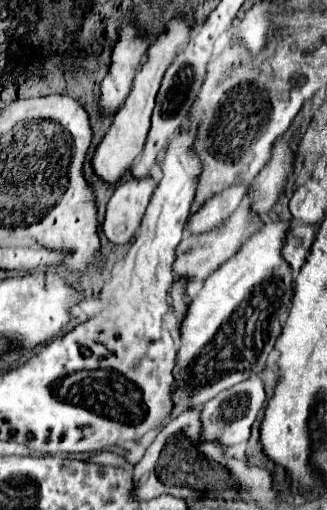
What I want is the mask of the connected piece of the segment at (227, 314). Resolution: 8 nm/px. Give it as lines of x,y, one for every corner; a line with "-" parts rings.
292,219
268,221
256,235
252,235
238,249
234,257
230,257
204,281
204,287
192,299
186,319
180,325
174,415
188,407
202,407
208,399
212,399
220,391
230,389
252,375
258,375
266,367
266,361
282,333
282,321
286,319
294,297
294,277
290,265
282,257
284,239
292,225
294,225

